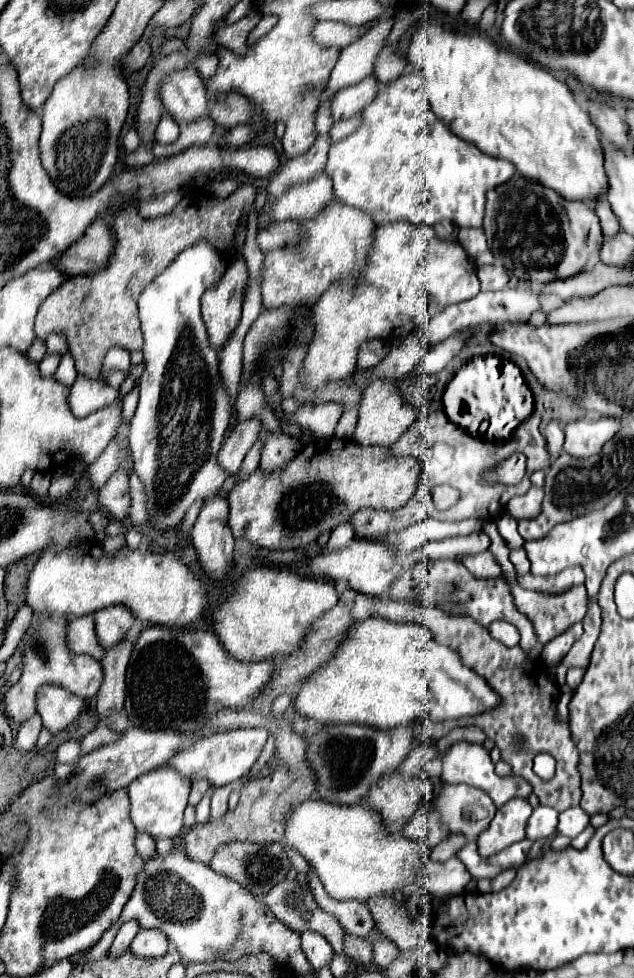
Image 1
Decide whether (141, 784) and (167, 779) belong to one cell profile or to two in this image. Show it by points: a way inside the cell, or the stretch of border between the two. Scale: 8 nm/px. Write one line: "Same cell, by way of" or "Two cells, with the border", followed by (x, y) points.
Same cell, by way of (154, 778)

